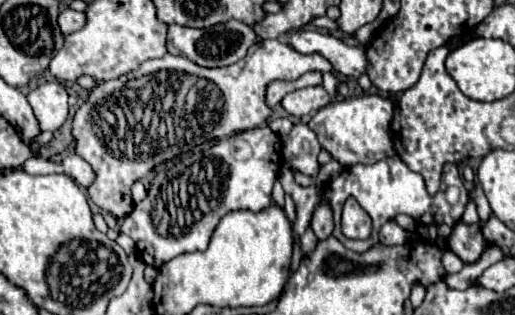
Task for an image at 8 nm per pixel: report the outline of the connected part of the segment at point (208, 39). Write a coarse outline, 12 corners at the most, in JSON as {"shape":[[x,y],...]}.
{"shape":[[236,19],[170,25],[168,51],[200,67],[240,61],[256,33]]}

